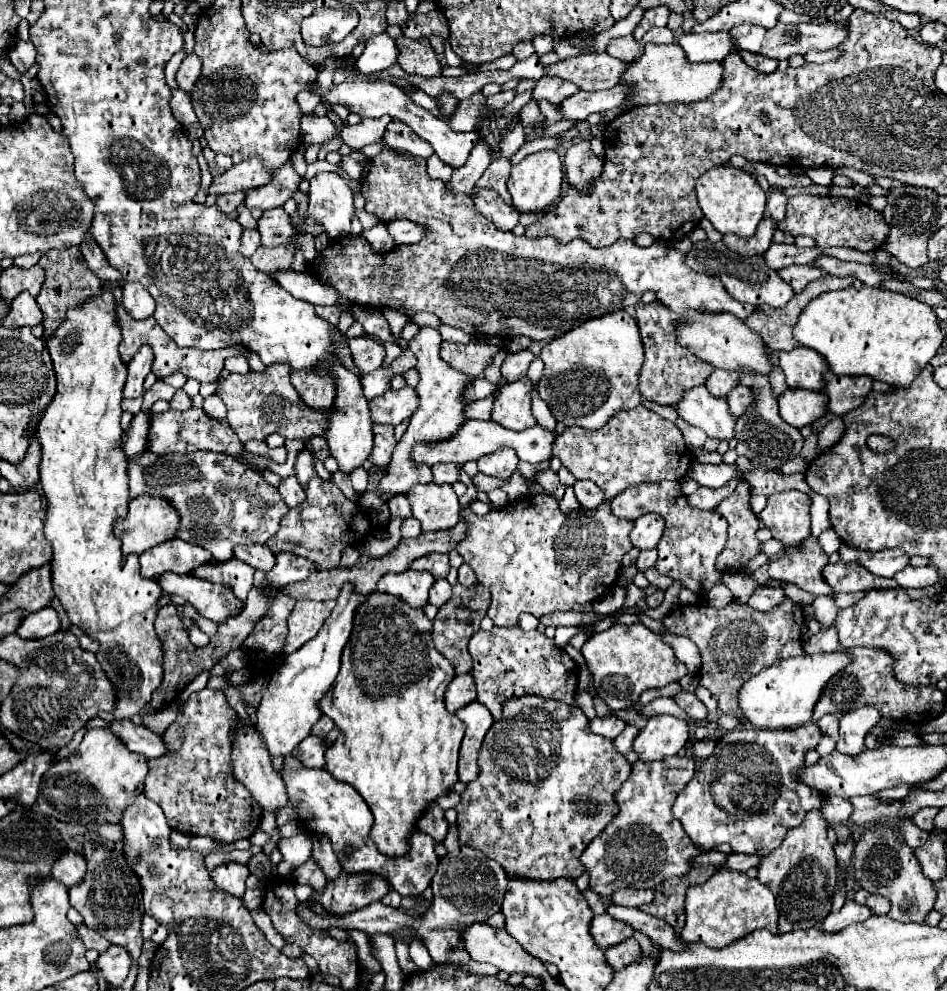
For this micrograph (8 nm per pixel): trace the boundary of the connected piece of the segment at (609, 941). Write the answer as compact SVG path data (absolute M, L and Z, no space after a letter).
M601 914L591 920L591 934L601 950L607 950L609 946L619 944L621 940L627 940L629 936L633 936L633 932L635 930L629 924L617 920L609 914Z

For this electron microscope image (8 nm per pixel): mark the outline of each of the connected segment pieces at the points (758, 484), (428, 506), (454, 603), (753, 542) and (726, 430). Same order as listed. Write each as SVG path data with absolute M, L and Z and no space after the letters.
M739 456L735 464L745 472L745 480L751 484L753 494L771 496L773 492L781 492L781 490L801 490L807 495L813 493L809 484L805 482L803 474L791 474L789 476L789 474L781 474L781 472L775 472L775 470L757 468L745 456Z
M417 484L409 490L407 498L423 532L447 530L459 522L461 504L449 484Z
M455 584L453 586L453 596L449 598L449 604L443 604L439 608L439 614L433 620L433 642L435 642L435 648L441 654L445 654L445 658L453 664L455 674L471 672L473 660L471 660L471 654L467 650L467 642L469 642L469 636L473 636L473 632L479 630L479 622L481 622L481 618L485 618L489 604L491 604L489 590L481 588L481 584L475 584L471 588Z
M741 480L735 492L725 498L715 512L725 516L729 522L729 538L725 550L717 558L717 570L741 572L751 558L761 554L761 540L755 536L759 518L749 510L749 484Z
M695 386L683 392L675 406L677 414L689 424L701 428L707 436L729 440L735 436L735 416L729 414L725 398L713 396L705 386Z

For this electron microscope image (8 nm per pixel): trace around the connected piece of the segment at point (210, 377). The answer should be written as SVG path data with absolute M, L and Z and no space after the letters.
M119 306L117 308L117 316L119 316L119 322L121 322L121 328L123 328L123 342L119 344L119 352L121 352L121 358L129 364L133 360L133 356L137 354L137 350L141 346L149 346L155 354L155 360L151 364L151 372L157 376L157 378L163 378L163 376L169 376L169 374L175 374L175 372L181 372L185 374L187 378L195 378L199 380L201 384L203 382L215 382L223 370L223 360L229 358L229 356L245 356L245 348L241 346L239 348L219 348L219 350L199 350L199 348L179 348L161 328L159 324L153 320L153 318L145 318L145 320L133 320L125 314L125 308Z

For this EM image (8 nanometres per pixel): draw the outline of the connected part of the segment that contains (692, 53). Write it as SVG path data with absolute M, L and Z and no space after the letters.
M727 30L683 34L677 42L691 62L721 62L727 54L739 50L735 38Z

